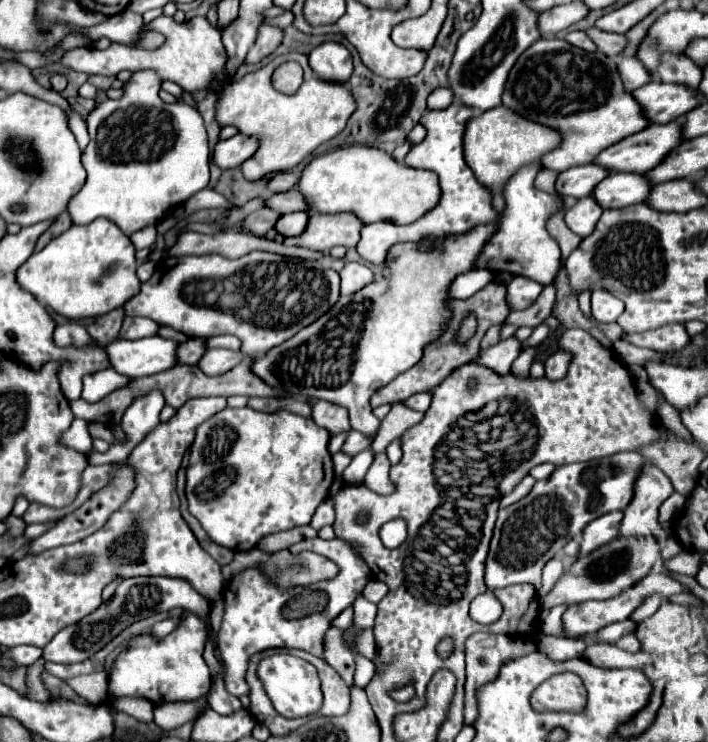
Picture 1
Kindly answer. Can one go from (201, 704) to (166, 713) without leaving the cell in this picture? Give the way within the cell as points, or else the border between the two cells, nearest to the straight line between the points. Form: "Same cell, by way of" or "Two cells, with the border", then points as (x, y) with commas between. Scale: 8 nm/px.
Same cell, by way of (184, 711)

